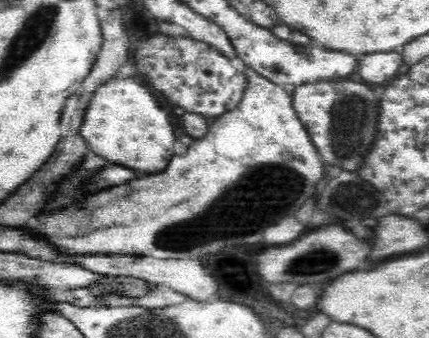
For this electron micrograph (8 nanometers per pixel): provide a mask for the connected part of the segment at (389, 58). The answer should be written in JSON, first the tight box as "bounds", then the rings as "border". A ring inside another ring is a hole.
{"bounds":[354,52,402,84],"border":[[[398,52],[368,54],[360,60],[360,66],[354,72],[358,72],[356,76],[360,76],[364,82],[380,84],[386,82],[388,78],[396,77],[400,66],[402,66],[402,54]]]}

